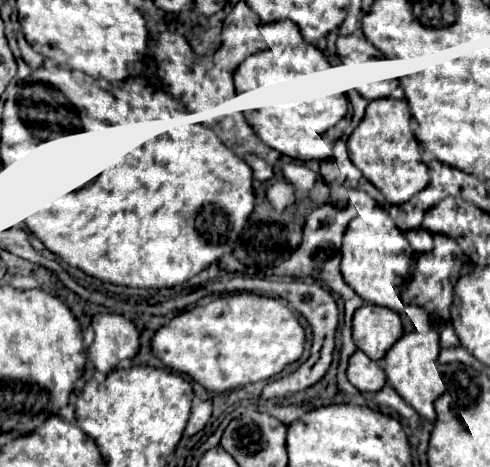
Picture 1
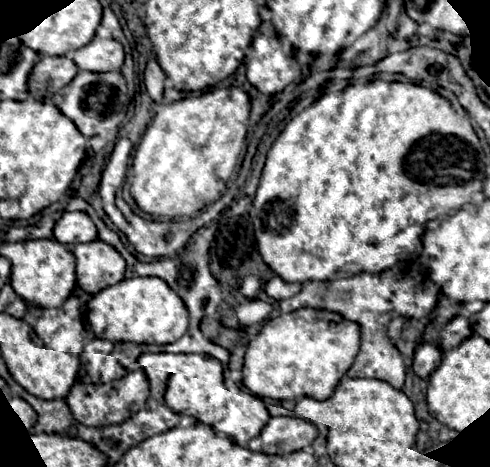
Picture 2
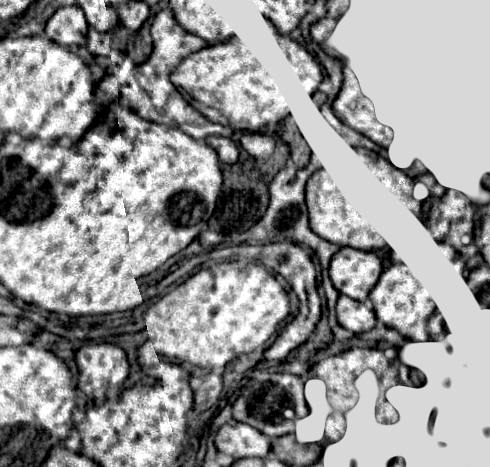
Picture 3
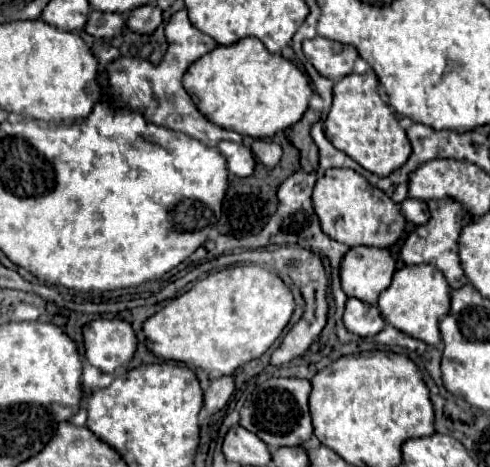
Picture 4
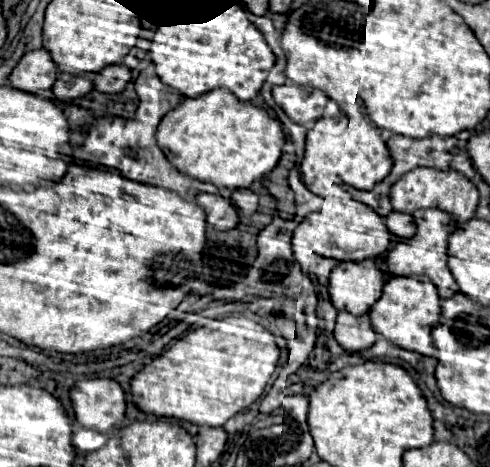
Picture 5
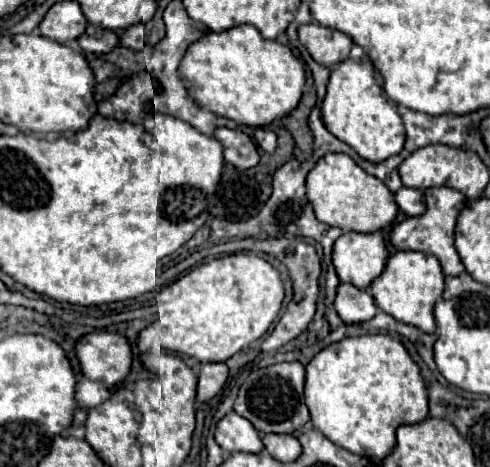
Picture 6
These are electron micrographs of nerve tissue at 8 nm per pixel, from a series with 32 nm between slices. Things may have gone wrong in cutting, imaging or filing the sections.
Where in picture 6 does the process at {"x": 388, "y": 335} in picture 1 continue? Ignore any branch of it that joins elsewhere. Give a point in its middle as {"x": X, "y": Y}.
{"x": 359, "y": 258}

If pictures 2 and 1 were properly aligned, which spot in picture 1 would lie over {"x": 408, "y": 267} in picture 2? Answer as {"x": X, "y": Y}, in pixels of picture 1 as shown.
{"x": 152, "y": 78}

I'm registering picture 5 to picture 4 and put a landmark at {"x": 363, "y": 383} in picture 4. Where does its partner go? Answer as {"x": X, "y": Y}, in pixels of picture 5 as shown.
{"x": 362, "y": 397}

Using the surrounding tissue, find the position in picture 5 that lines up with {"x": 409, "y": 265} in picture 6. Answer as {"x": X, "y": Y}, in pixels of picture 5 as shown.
{"x": 402, "y": 289}

